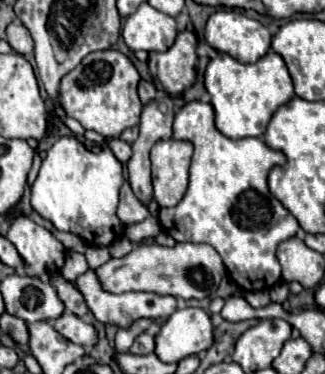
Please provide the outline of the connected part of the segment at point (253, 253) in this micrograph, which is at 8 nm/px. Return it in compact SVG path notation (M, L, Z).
M189 102L175 114L173 138L189 140L195 146L195 154L183 200L159 212L163 230L177 242L205 242L213 246L231 280L241 290L269 290L281 280L277 246L299 230L295 216L267 188L269 170L285 164L287 158L283 152L269 148L261 138L231 140L223 136L213 124L213 106L205 102Z

